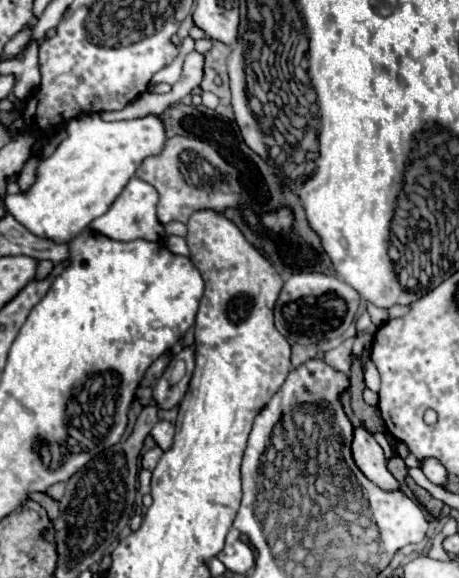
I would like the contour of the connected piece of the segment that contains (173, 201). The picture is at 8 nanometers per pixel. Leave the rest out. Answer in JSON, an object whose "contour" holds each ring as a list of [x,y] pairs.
{"contour":[[[172,136],[166,138],[166,144],[158,156],[146,158],[138,170],[136,176],[152,184],[158,194],[158,220],[162,224],[168,224],[172,220],[186,222],[192,212],[202,208],[212,210],[224,210],[230,206],[242,206],[242,188],[238,182],[238,170],[232,168],[226,160],[220,158],[220,154],[208,144],[192,136]]]}

